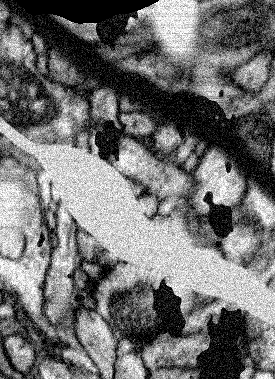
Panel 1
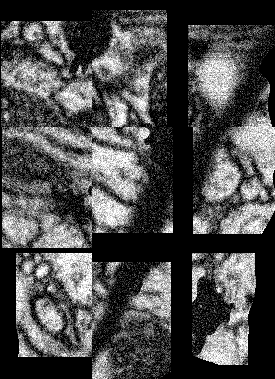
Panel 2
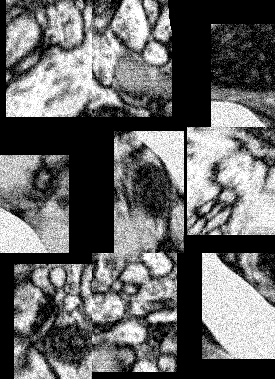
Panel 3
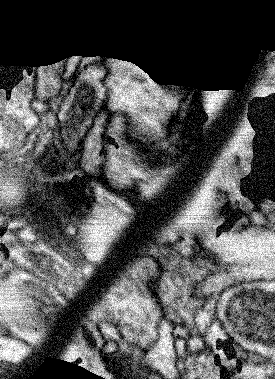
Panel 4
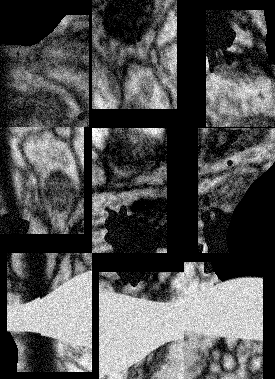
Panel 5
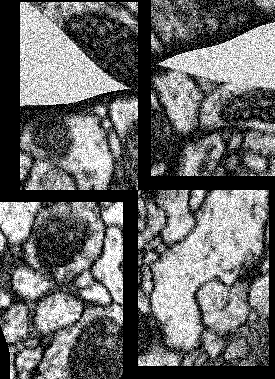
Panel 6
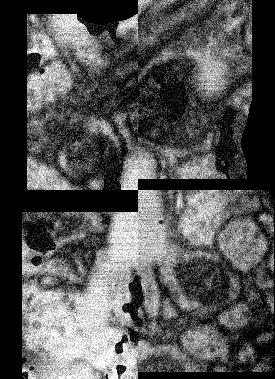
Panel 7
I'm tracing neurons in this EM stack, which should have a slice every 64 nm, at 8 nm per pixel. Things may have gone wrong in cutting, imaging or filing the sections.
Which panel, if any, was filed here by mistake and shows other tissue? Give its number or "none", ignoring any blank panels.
4

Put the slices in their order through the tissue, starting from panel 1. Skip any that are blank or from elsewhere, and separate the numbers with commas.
1, 2, 5, 3, 6, 7

